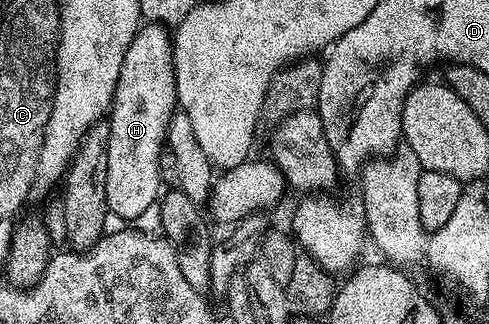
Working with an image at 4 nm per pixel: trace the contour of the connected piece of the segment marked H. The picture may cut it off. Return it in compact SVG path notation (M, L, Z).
M145 23L130 42L126 58L122 58L122 70L106 124L106 131L110 133L106 198L111 215L132 222L161 199L160 155L163 152L165 155L168 127L177 111L172 36L167 27Z

